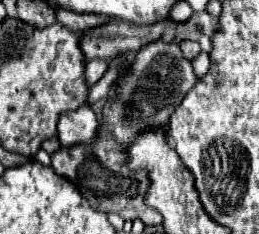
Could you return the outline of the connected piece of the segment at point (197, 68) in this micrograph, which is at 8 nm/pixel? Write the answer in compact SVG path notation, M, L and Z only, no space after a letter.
M198 53L194 59L192 59L192 67L194 67L194 73L198 75L198 77L202 77L206 71L208 71L208 65L210 65L210 61L208 61L208 53Z

